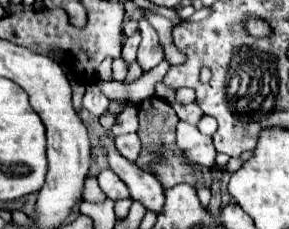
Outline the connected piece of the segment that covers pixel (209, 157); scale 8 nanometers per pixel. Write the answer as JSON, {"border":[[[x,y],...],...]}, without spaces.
{"border":[[[184,121],[178,123],[176,129],[178,135],[178,149],[182,151],[182,155],[202,167],[212,169],[216,165],[216,147],[212,143],[212,137],[206,137],[198,131],[198,127],[188,125]]]}

